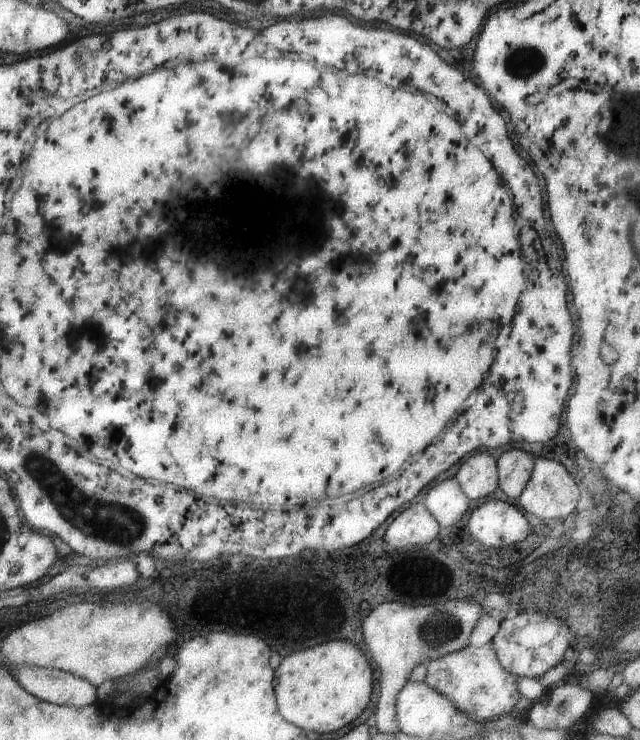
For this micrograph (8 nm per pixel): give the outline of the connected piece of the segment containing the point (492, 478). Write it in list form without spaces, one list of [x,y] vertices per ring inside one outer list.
[[[478,452],[472,458],[468,458],[456,477],[470,500],[488,498],[492,492],[498,490],[496,460],[488,452]]]

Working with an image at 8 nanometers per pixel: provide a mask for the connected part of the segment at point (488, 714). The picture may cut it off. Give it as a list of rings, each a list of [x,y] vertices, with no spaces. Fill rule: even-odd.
[[[492,641],[478,648],[466,646],[464,650],[449,654],[444,658],[431,660],[427,667],[425,682],[438,688],[460,710],[464,710],[472,720],[478,722],[507,715],[522,696],[516,686],[518,675],[509,673],[498,660]]]

